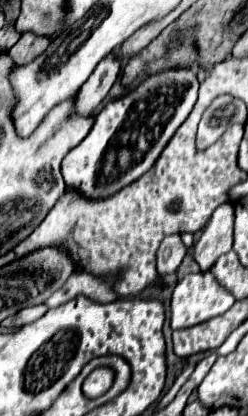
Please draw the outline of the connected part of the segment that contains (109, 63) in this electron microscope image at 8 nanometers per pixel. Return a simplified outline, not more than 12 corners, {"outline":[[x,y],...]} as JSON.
{"outline":[[108,54],[76,96],[78,114],[92,114],[116,82],[122,60]]}

